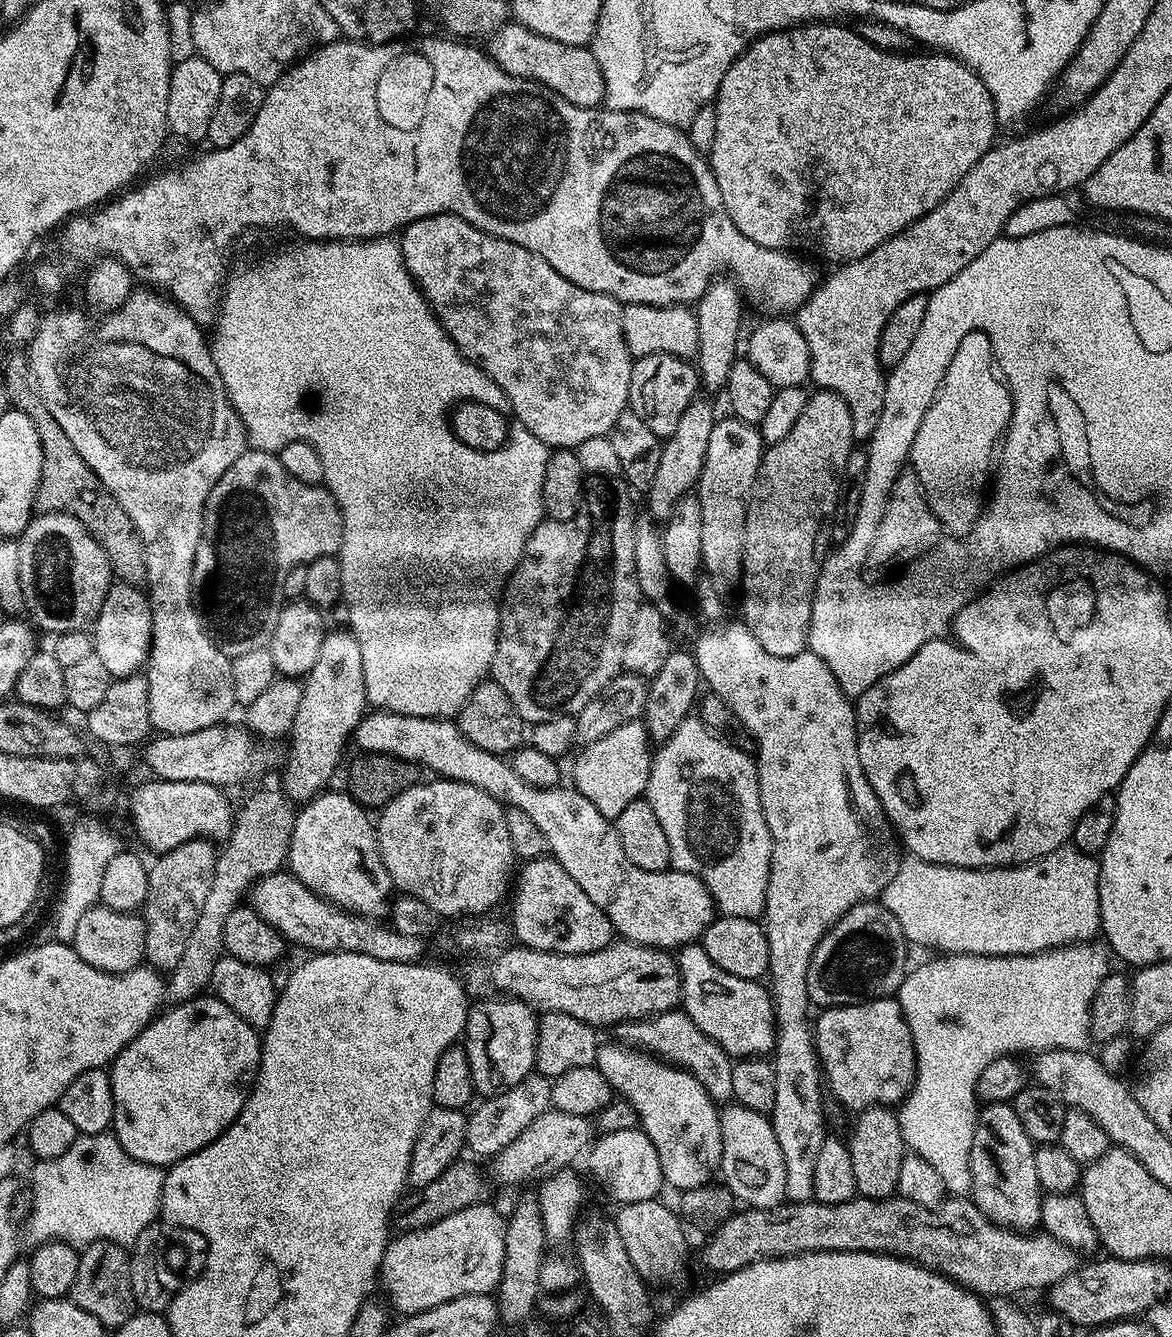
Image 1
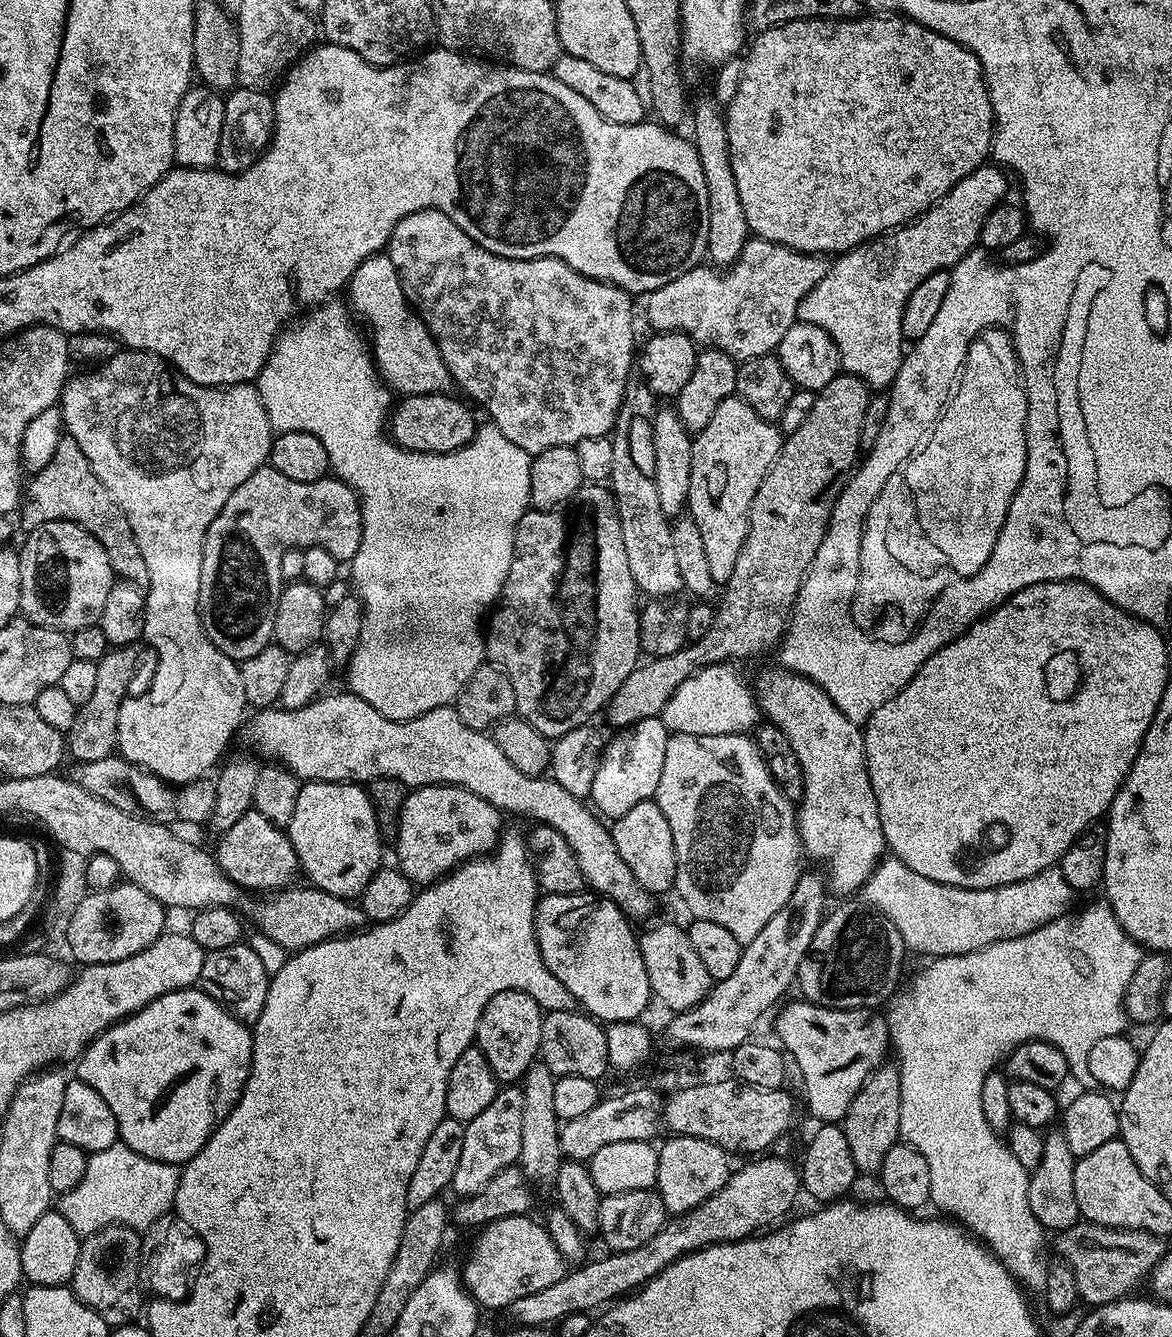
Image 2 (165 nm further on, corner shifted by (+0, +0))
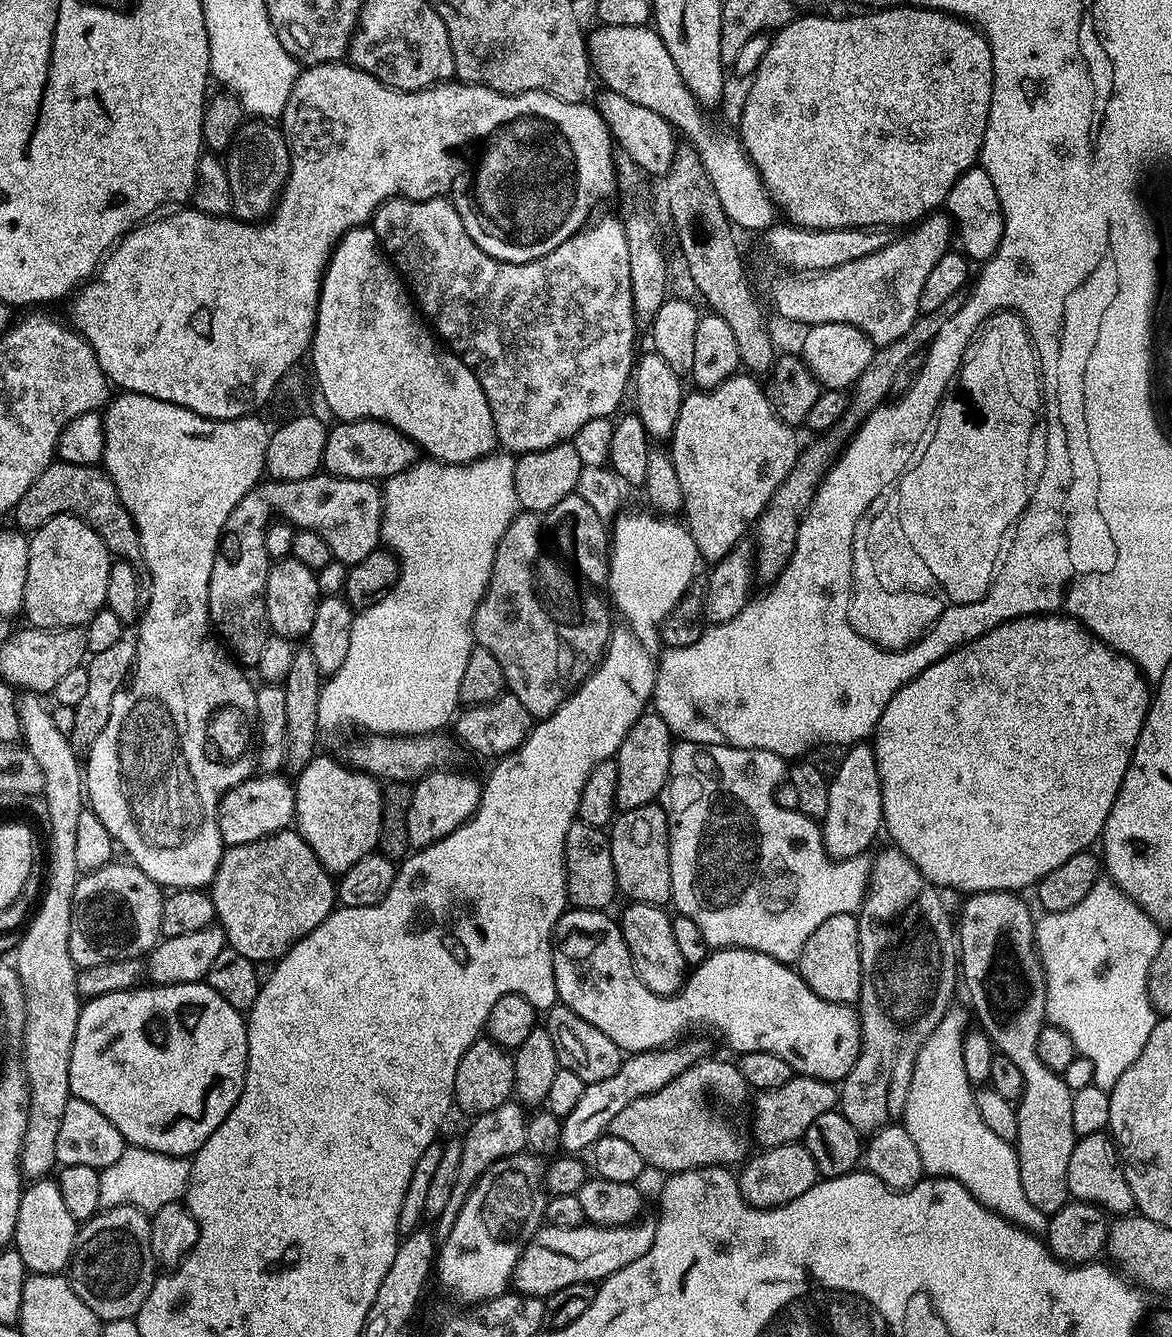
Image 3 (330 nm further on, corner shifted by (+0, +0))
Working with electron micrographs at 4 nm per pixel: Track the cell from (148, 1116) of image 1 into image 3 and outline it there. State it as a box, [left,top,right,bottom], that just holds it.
[70,982,248,1157]

